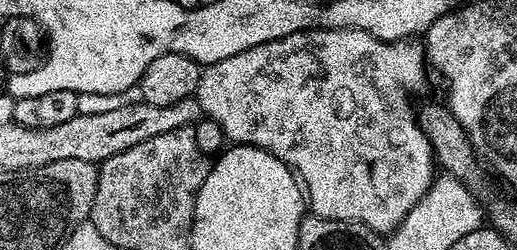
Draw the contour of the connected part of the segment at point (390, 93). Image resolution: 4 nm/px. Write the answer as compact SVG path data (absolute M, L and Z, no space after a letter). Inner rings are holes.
M307 28L304 32L294 32L285 38L277 38L273 42L265 42L261 46L253 46L249 50L241 50L241 54L233 54L233 58L225 58L216 64L206 65L199 79L197 97L204 113L223 127L223 133L227 135L227 139L232 145L253 144L287 164L287 167L301 181L306 203L314 215L326 220L357 222L369 226L374 232L390 234L413 210L413 206L417 206L417 202L421 202L421 198L429 190L432 180L437 175L435 153L431 149L429 138L421 130L413 104L411 108L411 92L422 90L423 75L426 72L429 72L429 61L425 55L424 45L414 39L378 40L365 30Z

